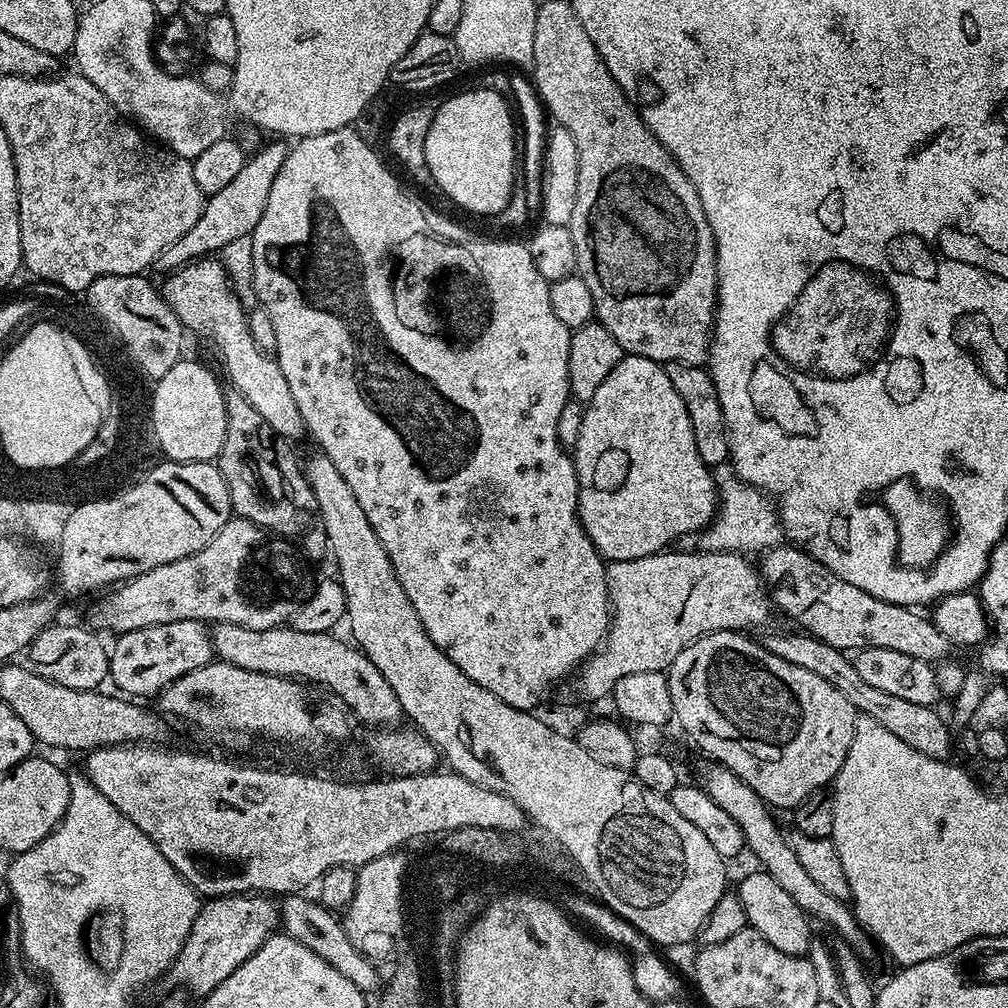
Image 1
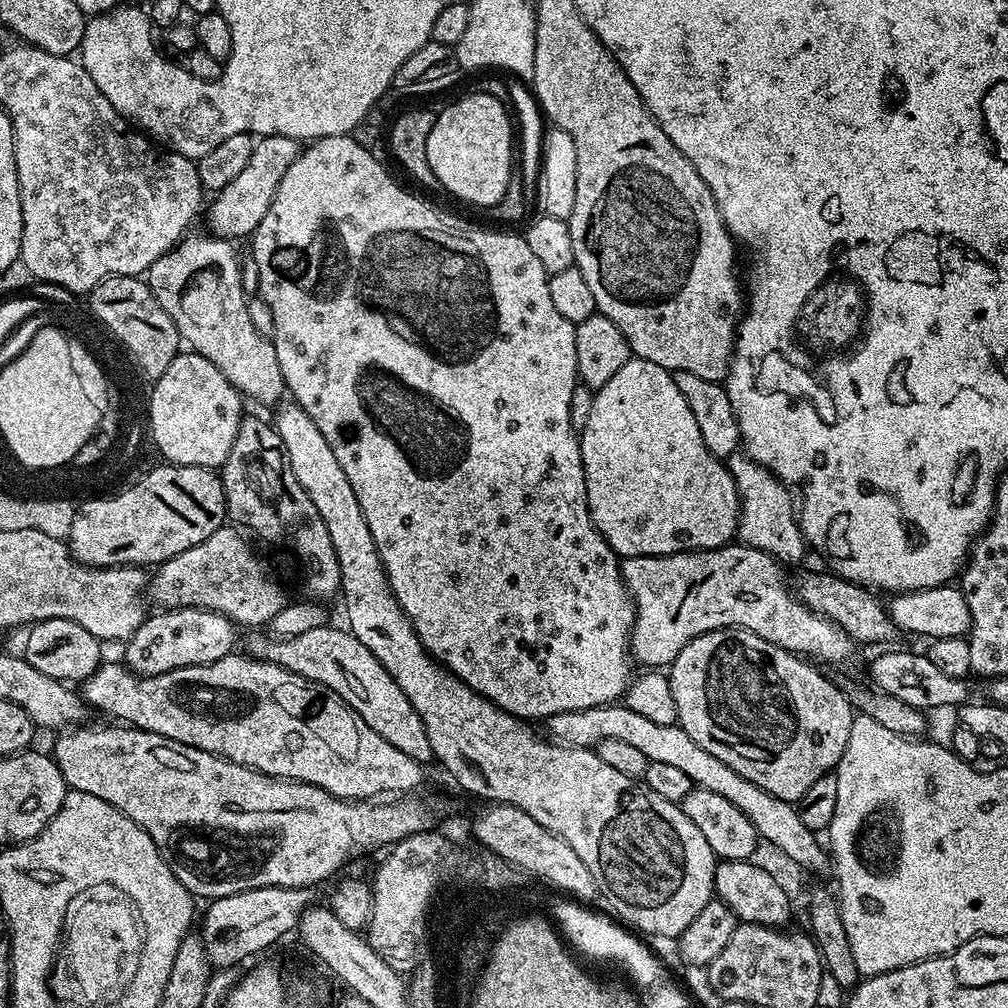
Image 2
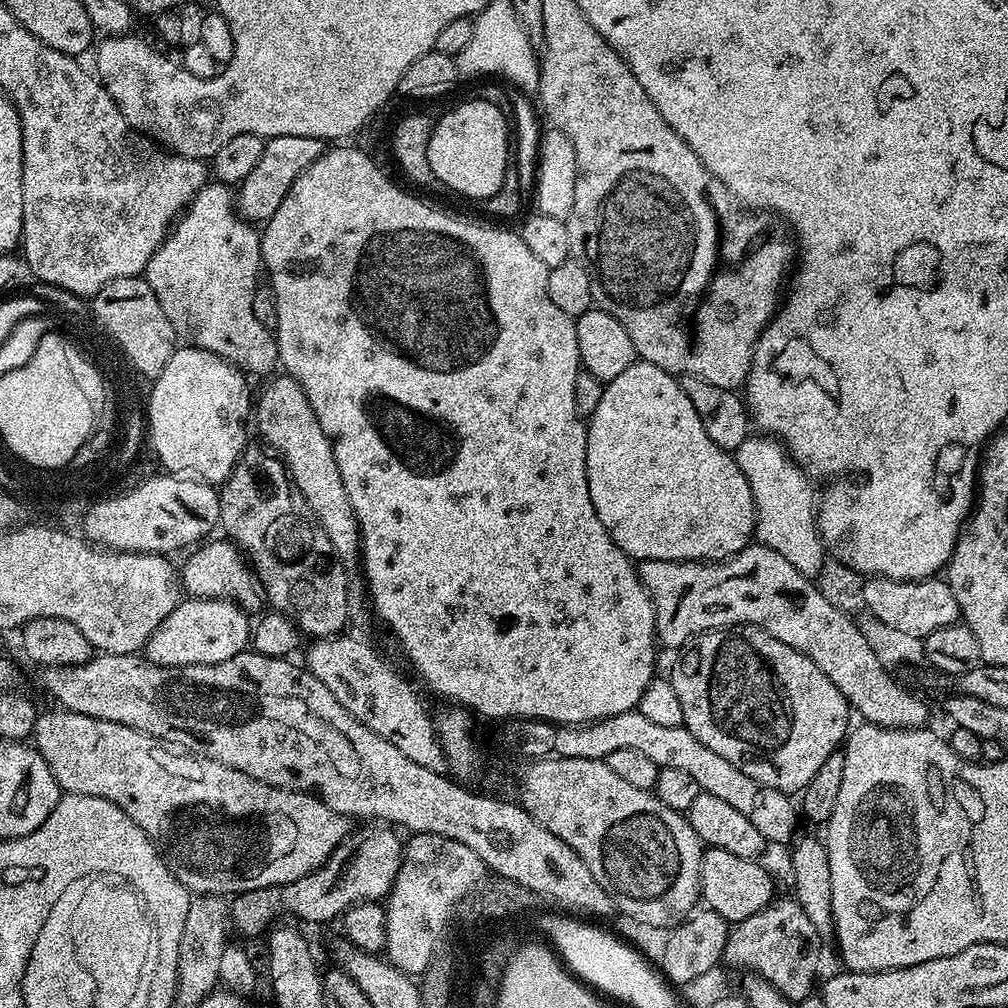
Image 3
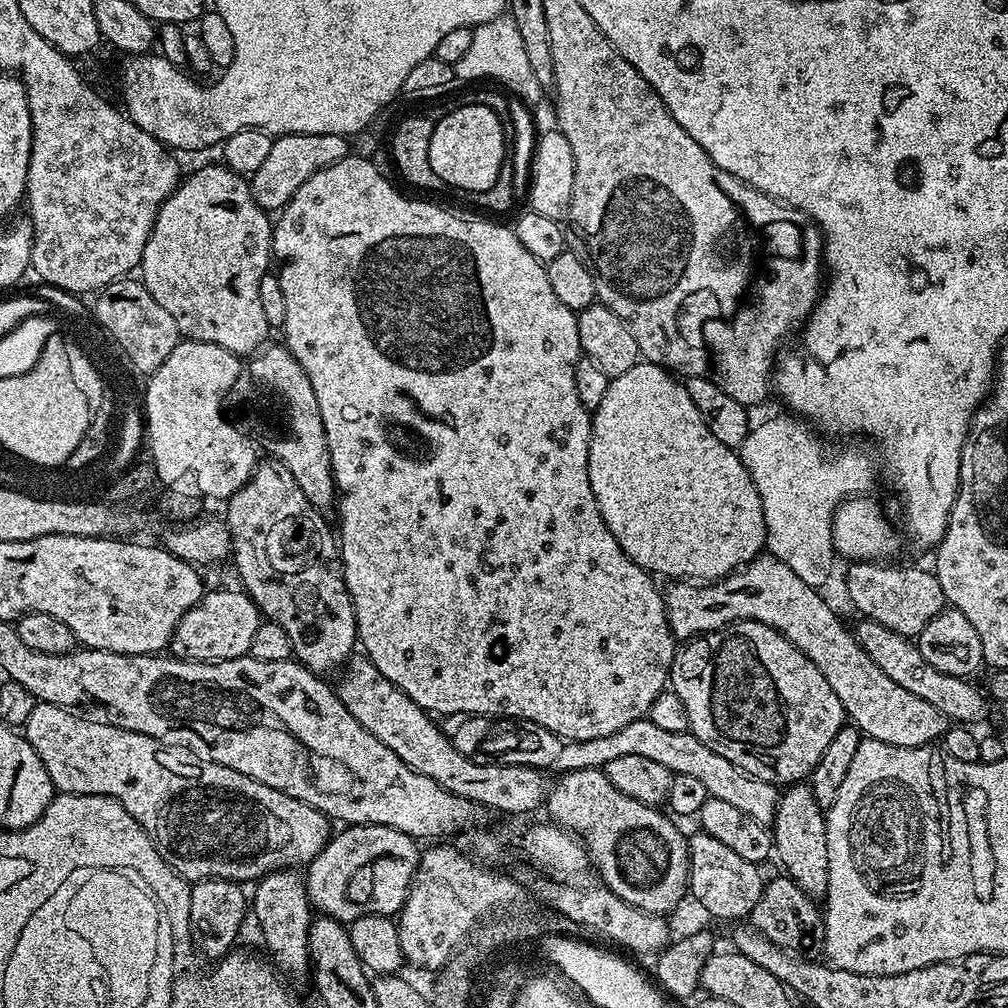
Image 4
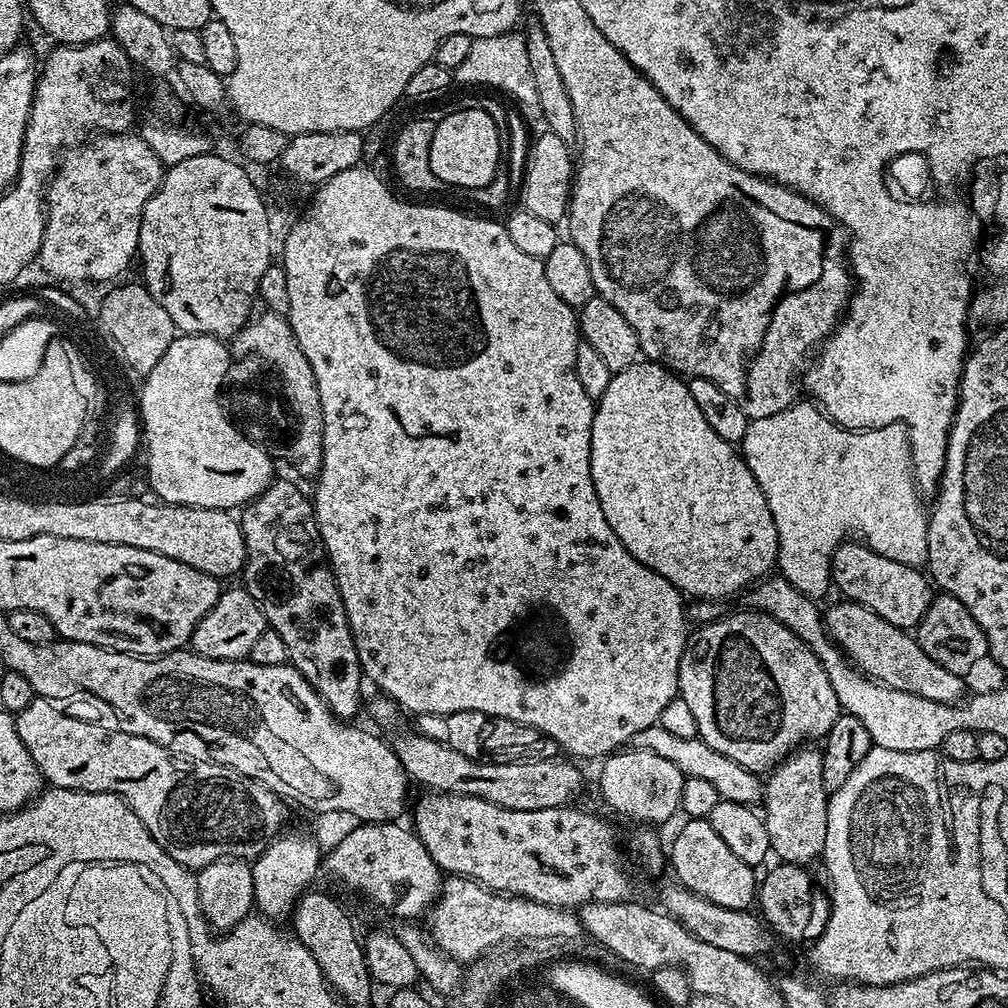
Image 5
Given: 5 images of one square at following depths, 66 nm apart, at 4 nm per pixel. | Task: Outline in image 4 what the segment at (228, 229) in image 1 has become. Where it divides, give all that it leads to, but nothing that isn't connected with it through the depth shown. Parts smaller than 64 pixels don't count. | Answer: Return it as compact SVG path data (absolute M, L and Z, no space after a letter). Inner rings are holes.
M292 132L288 136L277 135L272 141L270 155L265 158L262 166L258 166L258 170L252 173L250 177L252 196L258 206L263 208L265 212L269 214L279 213L285 204L292 201L292 195L298 190L298 186L302 186L302 182L306 182L306 178L310 178L315 172L330 166L334 162L342 162L342 158L346 158L349 154L350 140L347 136L339 136L338 134L298 134L297 132Z

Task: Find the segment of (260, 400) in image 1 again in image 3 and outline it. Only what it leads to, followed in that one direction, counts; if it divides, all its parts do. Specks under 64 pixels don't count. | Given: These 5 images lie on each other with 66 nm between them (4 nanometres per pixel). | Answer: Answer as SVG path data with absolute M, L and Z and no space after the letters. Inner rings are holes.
M209 182L172 225L142 276L181 341L218 354L245 374L267 377L277 367L278 357L275 335L254 315L252 299L262 261L260 232L252 228L234 207L233 189Z

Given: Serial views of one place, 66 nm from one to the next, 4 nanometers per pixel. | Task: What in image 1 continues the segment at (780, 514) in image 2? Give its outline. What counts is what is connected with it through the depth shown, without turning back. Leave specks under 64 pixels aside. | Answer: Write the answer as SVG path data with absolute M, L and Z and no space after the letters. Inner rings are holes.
M731 463L715 465L712 468L712 477L716 483L718 507L712 523L699 533L699 547L703 551L763 554L785 539L775 503L753 484L747 484L732 469Z

